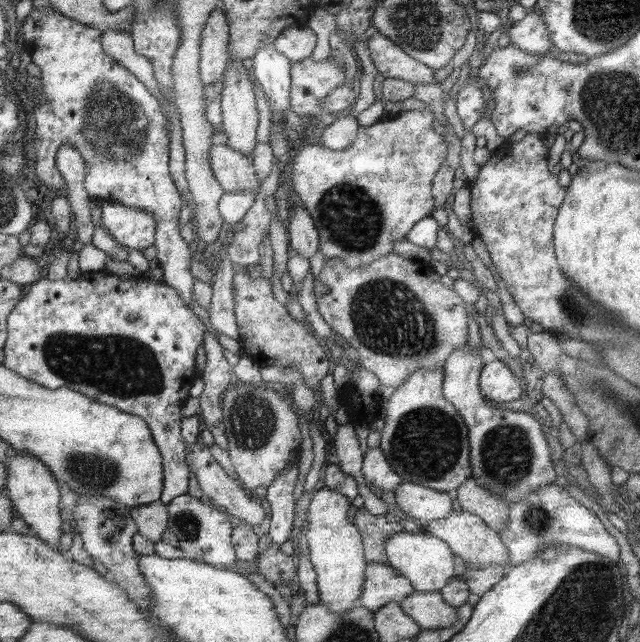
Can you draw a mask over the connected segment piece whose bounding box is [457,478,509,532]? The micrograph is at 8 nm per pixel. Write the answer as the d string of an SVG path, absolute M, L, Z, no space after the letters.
M473 478L467 479L463 485L459 486L457 502L461 509L476 515L493 531L499 532L507 529L509 504L501 497L495 497L485 488L479 487Z

